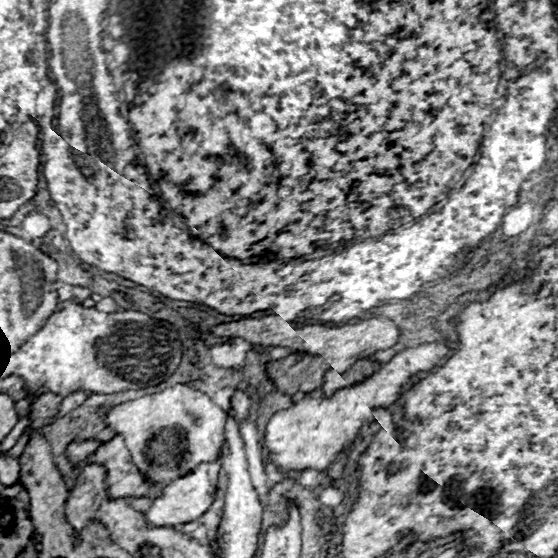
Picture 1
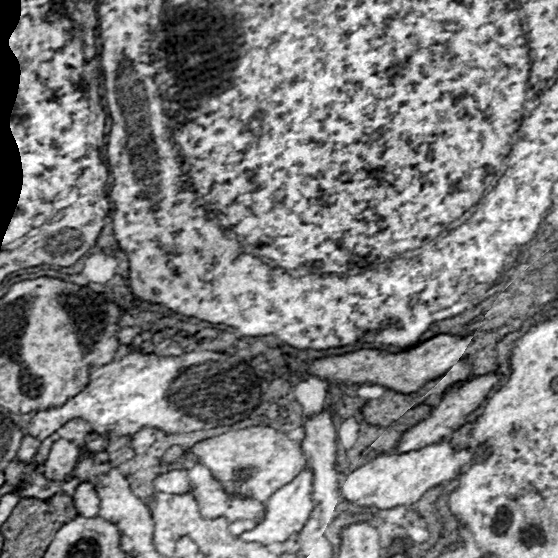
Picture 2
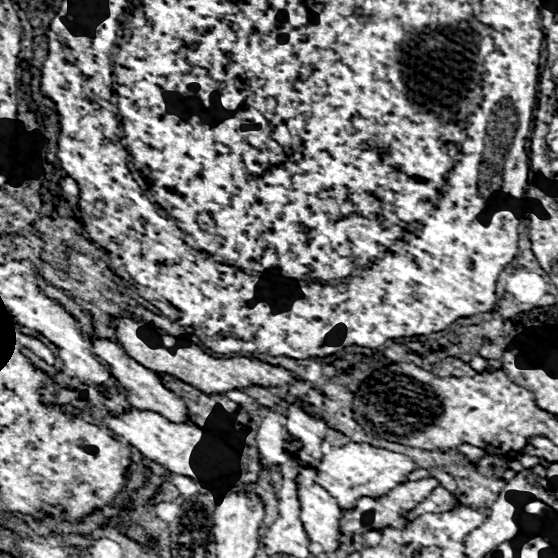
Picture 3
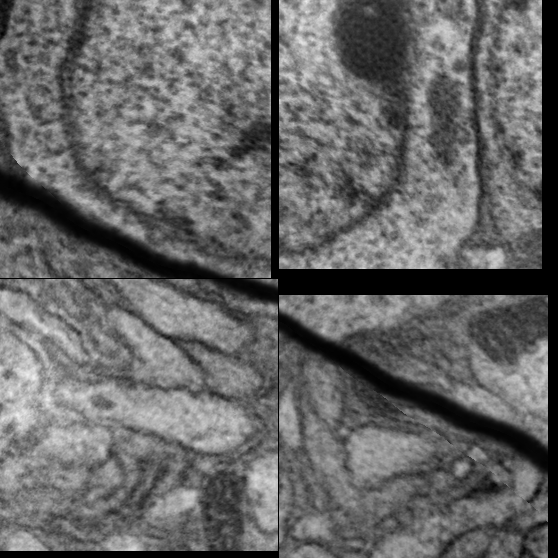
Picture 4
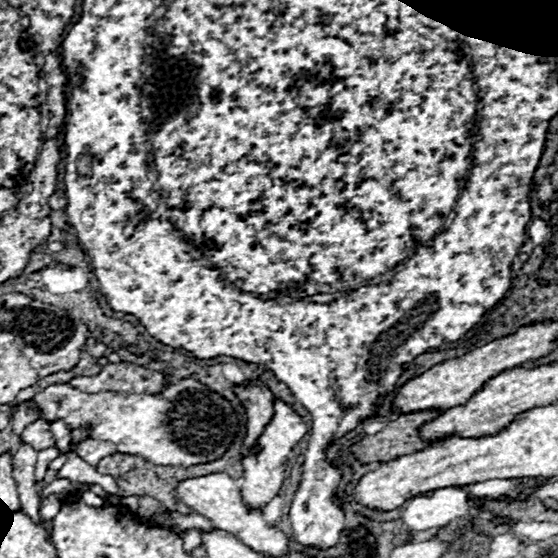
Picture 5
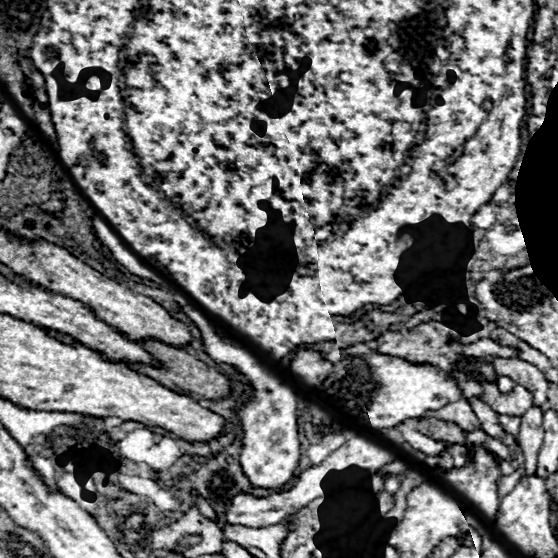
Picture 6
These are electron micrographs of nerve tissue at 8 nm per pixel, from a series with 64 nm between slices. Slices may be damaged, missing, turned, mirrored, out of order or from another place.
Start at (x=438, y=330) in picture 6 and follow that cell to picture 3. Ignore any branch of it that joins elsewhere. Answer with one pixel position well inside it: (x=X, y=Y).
(x=453, y=366)

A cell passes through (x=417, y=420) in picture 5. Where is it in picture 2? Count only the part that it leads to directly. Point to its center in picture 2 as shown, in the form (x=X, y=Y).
(x=393, y=409)

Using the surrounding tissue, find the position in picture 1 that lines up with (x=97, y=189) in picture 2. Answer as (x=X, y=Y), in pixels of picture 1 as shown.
(x=26, y=142)

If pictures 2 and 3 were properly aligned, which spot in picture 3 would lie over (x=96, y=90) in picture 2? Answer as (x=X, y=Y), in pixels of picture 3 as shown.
(x=540, y=113)

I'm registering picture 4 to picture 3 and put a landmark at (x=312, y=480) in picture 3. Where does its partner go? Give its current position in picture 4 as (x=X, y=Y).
(x=338, y=463)

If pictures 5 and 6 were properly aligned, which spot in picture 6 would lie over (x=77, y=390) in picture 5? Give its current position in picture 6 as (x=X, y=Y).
(x=484, y=353)

